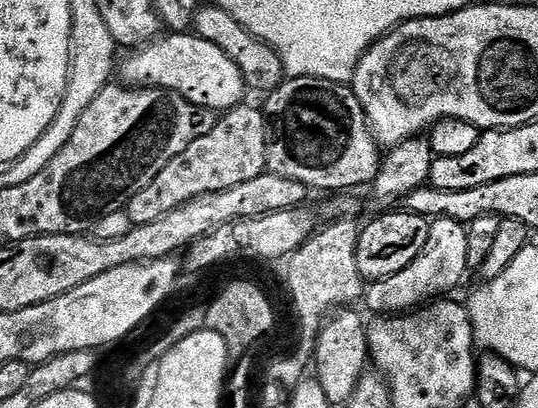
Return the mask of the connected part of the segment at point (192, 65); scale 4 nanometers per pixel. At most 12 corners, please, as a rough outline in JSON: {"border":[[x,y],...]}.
{"border":[[170,32],[131,49],[125,85],[215,112],[248,87],[216,44]]}

